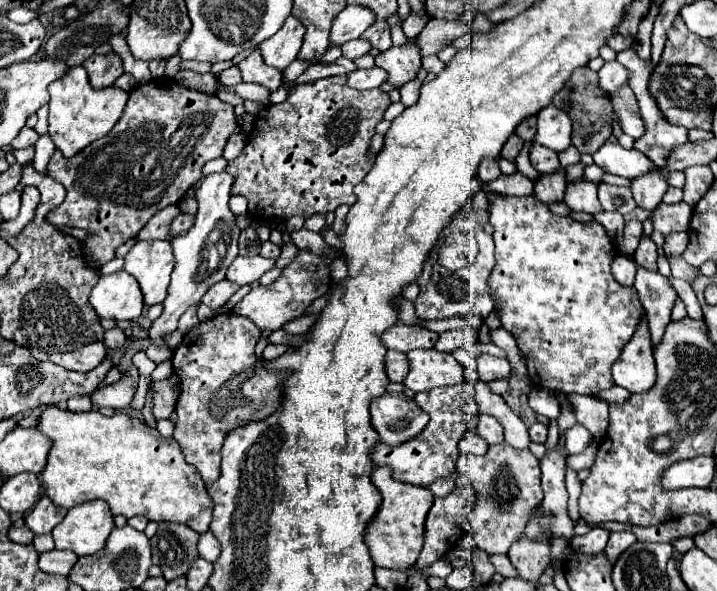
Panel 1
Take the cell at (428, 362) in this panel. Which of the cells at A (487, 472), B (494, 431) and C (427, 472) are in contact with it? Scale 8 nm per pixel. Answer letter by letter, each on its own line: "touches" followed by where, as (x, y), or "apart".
A: apart
B: apart
C: touches (441, 386)

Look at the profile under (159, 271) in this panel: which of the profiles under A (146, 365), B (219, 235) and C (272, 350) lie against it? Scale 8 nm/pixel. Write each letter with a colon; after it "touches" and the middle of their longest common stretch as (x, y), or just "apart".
A: apart
B: touches (171, 272)
C: apart

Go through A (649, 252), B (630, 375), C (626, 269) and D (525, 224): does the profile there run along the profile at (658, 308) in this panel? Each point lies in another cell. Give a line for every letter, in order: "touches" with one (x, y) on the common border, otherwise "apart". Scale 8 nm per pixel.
A: touches (645, 268)
B: touches (648, 328)
C: touches (635, 275)
D: touches (639, 299)

